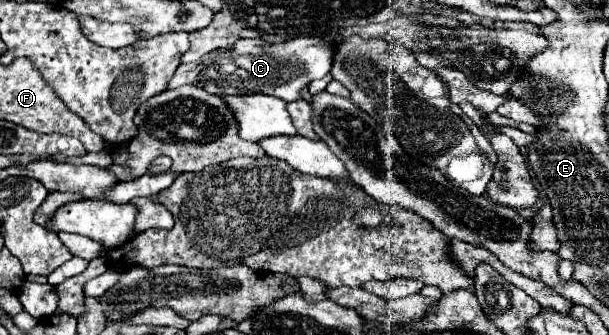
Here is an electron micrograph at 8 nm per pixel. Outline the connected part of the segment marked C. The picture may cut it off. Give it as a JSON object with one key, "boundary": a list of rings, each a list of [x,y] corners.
{"boundary":[[[297,37],[283,43],[267,43],[263,39],[239,39],[227,49],[217,49],[203,55],[195,63],[179,65],[167,89],[197,85],[213,95],[251,95],[267,93],[283,101],[295,101],[301,89],[311,81],[325,77],[331,71],[335,43],[329,37]]]}

